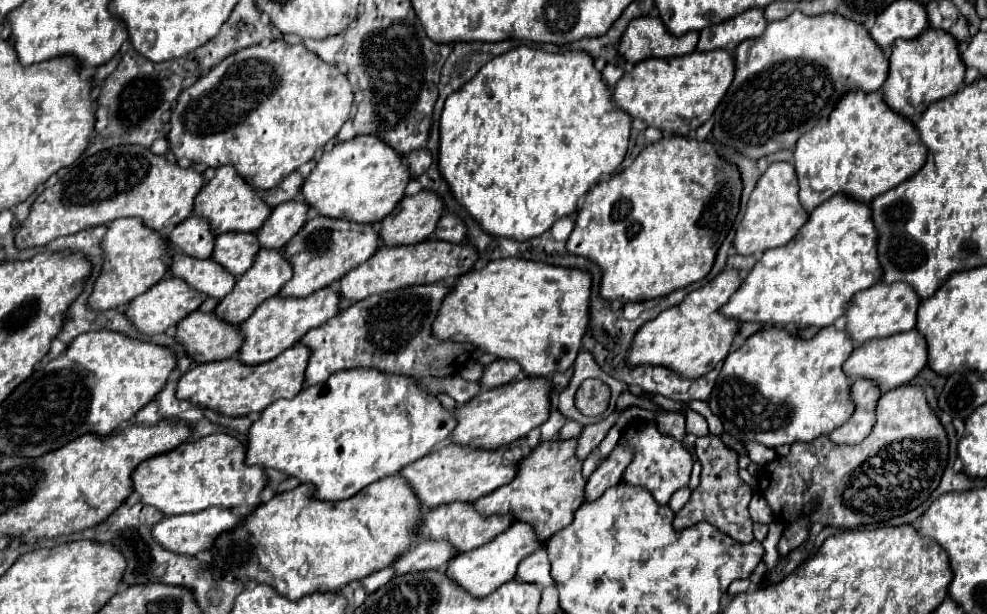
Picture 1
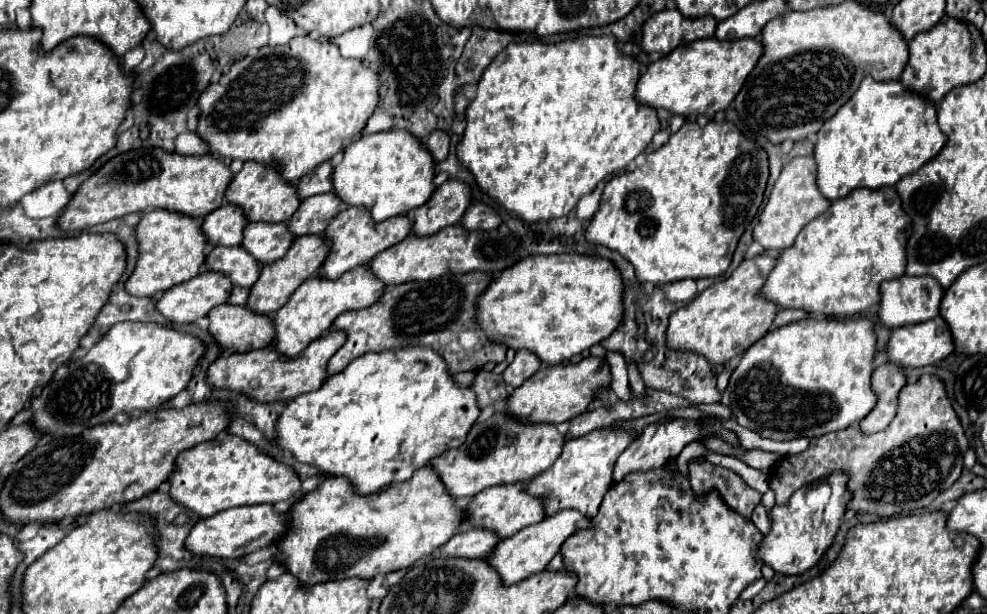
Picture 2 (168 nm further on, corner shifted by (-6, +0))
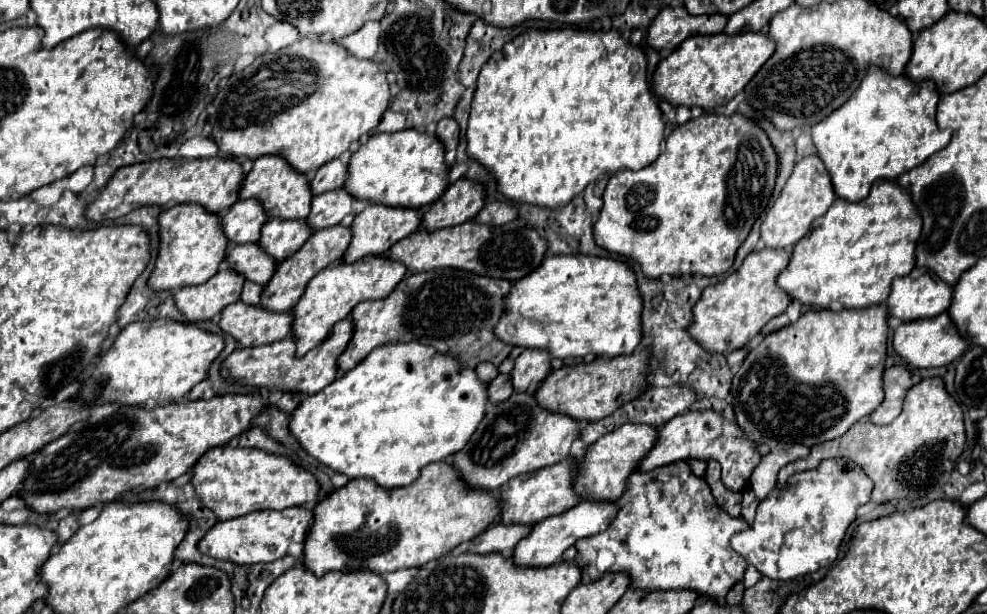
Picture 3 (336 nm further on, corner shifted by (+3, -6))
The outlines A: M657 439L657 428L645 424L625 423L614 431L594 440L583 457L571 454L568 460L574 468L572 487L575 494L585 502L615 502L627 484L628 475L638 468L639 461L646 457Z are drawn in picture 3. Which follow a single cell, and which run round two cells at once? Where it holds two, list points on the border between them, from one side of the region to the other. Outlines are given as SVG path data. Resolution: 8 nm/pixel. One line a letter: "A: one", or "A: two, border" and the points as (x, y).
A: one

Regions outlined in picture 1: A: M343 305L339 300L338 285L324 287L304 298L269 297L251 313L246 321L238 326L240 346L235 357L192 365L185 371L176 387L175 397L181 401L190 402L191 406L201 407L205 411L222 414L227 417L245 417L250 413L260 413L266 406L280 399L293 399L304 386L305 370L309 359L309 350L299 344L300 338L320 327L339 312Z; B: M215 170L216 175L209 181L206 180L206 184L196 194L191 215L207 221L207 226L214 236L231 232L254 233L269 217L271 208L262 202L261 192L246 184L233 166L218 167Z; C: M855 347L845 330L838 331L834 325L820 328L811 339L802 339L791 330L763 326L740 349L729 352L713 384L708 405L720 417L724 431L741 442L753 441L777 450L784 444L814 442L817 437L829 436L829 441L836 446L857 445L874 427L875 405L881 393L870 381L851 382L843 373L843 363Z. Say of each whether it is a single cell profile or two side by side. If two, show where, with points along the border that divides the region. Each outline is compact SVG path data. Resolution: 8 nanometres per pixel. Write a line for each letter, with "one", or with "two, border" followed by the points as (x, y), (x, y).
A: two, border (298, 343), (296, 342), (270, 360), (259, 364), (244, 364), (234, 359)
B: one
C: two, border (851, 382), (848, 394), (854, 406), (853, 410), (829, 436)

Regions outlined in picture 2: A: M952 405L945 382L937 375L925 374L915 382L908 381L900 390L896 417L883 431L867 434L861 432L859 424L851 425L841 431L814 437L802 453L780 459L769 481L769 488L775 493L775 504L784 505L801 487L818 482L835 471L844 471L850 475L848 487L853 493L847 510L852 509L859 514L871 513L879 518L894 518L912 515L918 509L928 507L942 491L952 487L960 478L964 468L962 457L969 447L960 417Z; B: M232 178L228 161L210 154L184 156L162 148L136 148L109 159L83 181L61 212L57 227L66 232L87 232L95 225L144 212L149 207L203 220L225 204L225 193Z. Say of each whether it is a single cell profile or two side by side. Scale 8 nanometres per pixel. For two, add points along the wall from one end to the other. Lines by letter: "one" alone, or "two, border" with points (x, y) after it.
A: one
B: one

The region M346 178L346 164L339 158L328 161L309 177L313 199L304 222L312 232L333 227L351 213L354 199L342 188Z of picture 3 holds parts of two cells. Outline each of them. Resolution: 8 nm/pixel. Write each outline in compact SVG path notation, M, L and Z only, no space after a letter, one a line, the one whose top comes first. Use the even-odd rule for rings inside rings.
M339 158L328 161L328 163L325 163L325 165L316 169L314 175L309 177L310 191L314 196L340 189L346 178L346 164L342 163Z
M343 188L314 195L311 210L304 222L314 231L328 229L339 224L345 215L351 213L351 204L354 199Z

